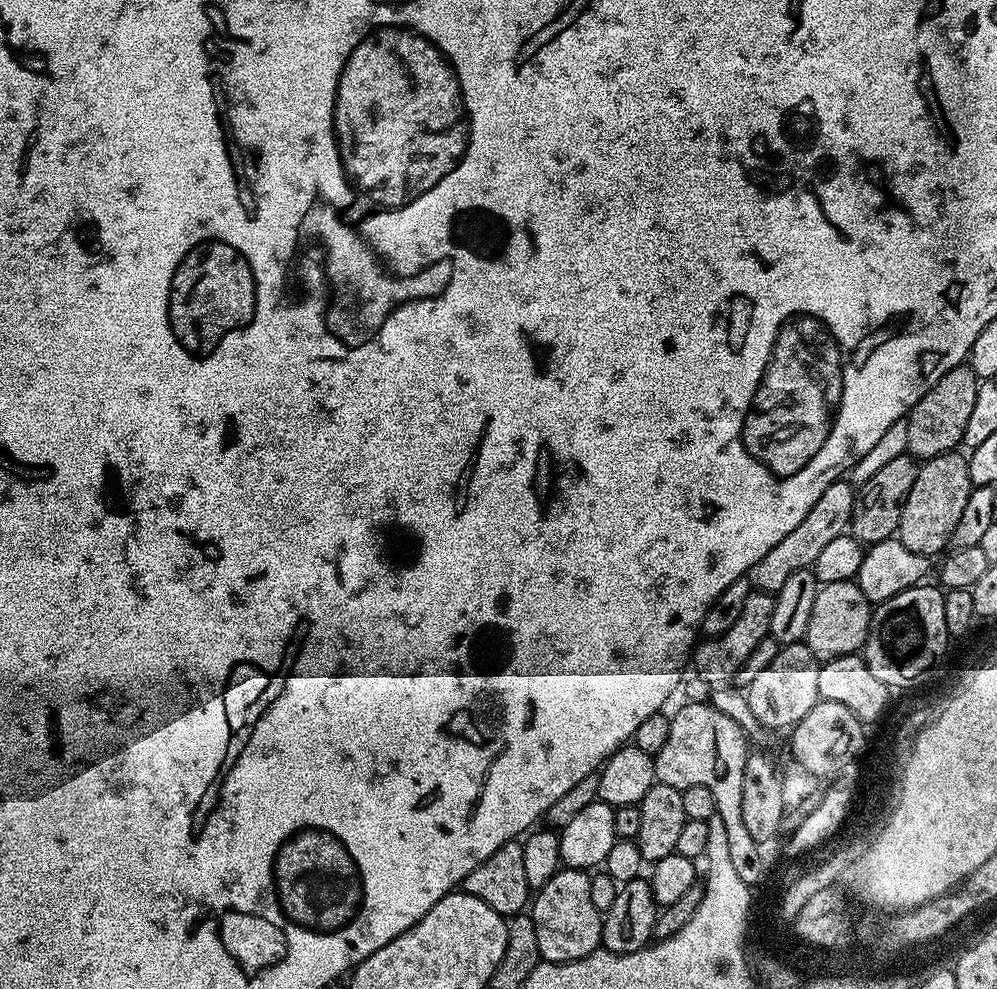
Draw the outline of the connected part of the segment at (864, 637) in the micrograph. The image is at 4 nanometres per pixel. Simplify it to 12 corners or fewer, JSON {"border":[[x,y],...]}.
{"border":[[853,581],[819,585],[804,635],[823,662],[859,653],[873,605]]}

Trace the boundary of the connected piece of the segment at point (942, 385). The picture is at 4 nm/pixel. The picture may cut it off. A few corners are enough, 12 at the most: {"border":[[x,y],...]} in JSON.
{"border":[[963,363],[906,417],[917,461],[963,441],[980,381]]}

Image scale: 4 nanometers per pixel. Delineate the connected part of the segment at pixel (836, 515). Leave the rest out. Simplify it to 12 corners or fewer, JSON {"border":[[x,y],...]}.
{"border":[[841,478],[752,567],[778,593],[852,523],[857,489]]}

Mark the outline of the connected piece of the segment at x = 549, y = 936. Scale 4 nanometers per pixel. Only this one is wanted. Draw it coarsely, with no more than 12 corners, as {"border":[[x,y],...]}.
{"border":[[561,867],[530,904],[541,961],[601,947],[591,875]]}

